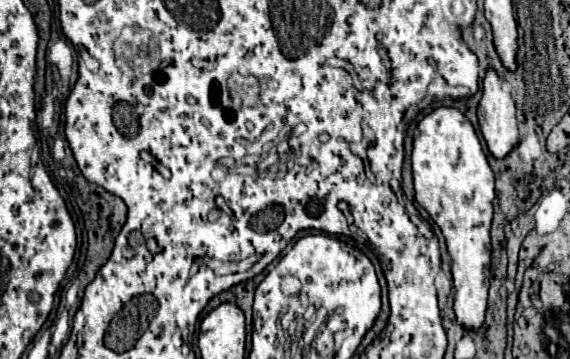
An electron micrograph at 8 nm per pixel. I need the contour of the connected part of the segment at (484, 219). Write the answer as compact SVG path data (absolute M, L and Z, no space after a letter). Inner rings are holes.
M437 107L427 113L419 125L419 135L413 141L413 181L415 181L415 199L439 225L447 241L447 251L451 255L451 273L455 281L455 315L457 321L467 329L479 329L485 319L487 309L487 289L489 289L489 267L491 267L491 241L489 227L493 217L493 199L495 199L495 175L483 151L483 145L471 125L471 121L457 107Z

